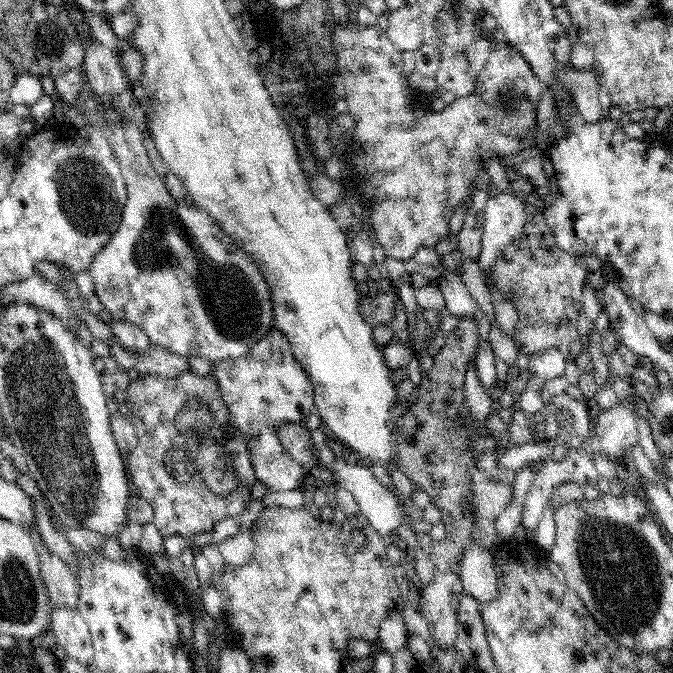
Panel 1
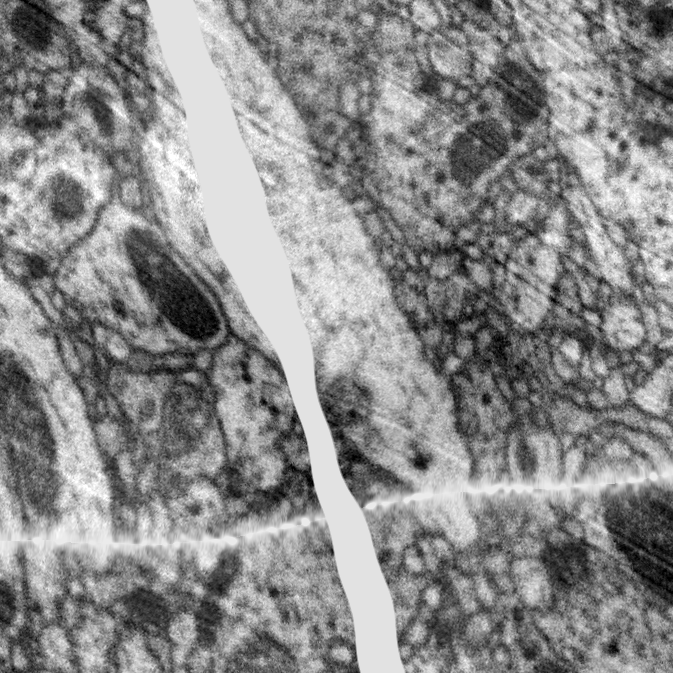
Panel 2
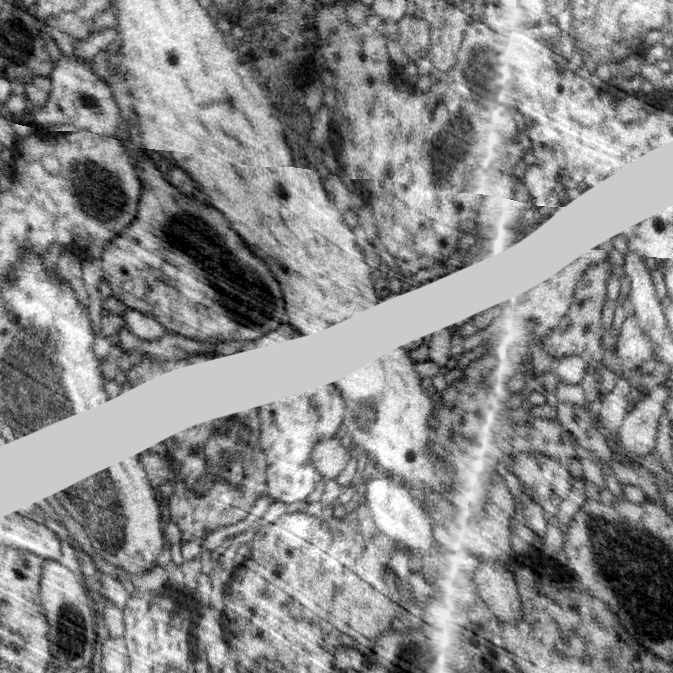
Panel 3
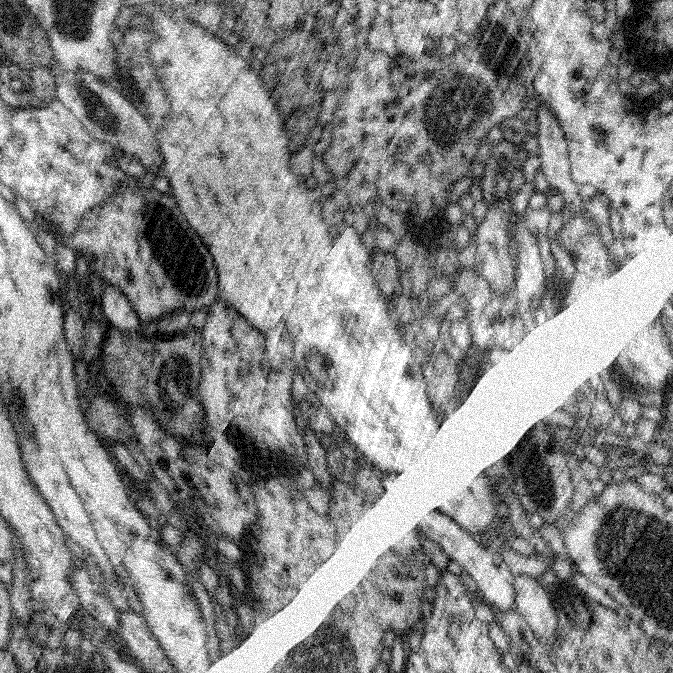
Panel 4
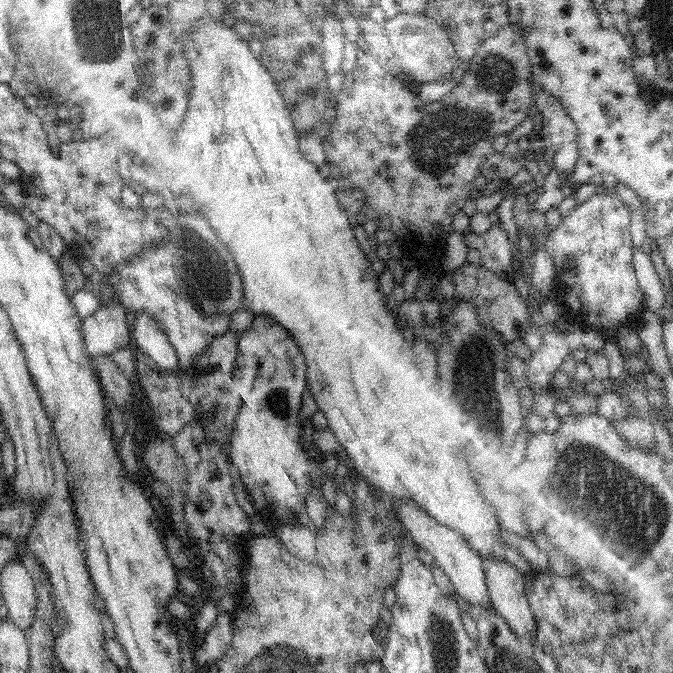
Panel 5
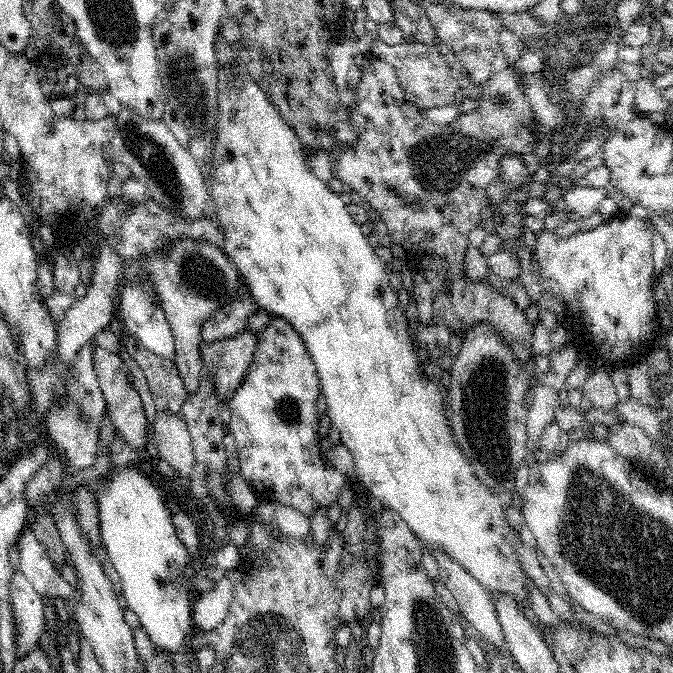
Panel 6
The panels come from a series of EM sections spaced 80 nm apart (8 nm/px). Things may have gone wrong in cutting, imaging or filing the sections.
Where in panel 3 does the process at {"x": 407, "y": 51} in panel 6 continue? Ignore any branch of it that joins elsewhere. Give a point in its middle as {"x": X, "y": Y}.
{"x": 414, "y": 36}

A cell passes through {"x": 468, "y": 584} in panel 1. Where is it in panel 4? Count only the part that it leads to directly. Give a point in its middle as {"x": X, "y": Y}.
{"x": 532, "y": 601}

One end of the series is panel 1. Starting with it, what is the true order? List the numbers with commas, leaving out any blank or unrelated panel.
1, 3, 2, 4, 5, 6

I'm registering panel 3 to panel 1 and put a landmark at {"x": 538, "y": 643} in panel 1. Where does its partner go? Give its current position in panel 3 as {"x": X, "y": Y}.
{"x": 561, "y": 655}

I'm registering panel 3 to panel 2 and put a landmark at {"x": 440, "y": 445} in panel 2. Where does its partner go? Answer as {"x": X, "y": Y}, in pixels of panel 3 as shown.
{"x": 431, "y": 452}

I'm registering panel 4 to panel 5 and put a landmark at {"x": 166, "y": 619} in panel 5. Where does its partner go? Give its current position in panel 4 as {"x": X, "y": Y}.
{"x": 173, "y": 555}

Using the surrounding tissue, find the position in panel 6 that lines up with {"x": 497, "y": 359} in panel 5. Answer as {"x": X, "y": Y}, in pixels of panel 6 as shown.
{"x": 509, "y": 397}

